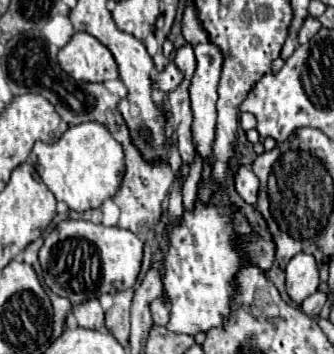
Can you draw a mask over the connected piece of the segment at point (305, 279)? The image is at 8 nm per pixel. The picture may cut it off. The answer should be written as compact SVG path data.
M298 253L290 259L286 267L286 291L294 305L302 305L306 297L310 297L318 289L318 267L314 257L306 253Z

